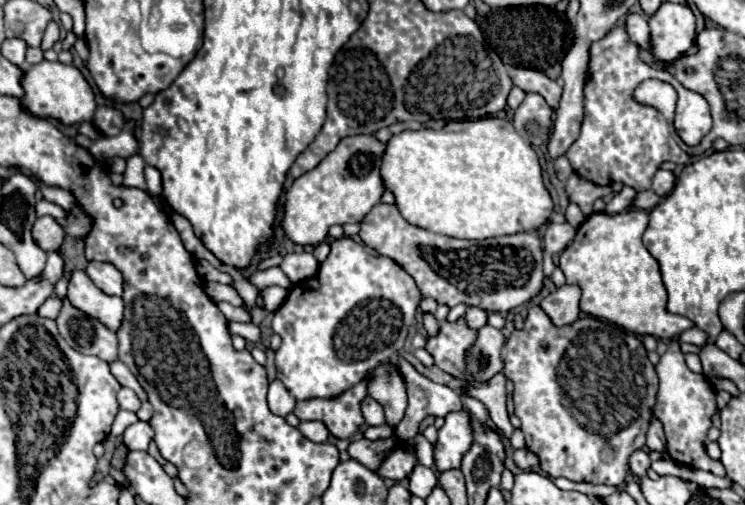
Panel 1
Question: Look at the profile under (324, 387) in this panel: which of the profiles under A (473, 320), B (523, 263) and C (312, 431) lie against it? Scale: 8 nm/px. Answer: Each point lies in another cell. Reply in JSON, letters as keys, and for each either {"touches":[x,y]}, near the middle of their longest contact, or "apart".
{"A":"apart","B":{"touches":[399,265]},"C":"apart"}

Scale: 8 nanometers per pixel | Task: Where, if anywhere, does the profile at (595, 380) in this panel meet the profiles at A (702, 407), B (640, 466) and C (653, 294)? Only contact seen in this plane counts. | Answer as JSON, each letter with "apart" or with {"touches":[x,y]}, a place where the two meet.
{"A":{"touches":[657,390]},"B":{"touches":[628,459]},"C":{"touches":[613,323]}}

